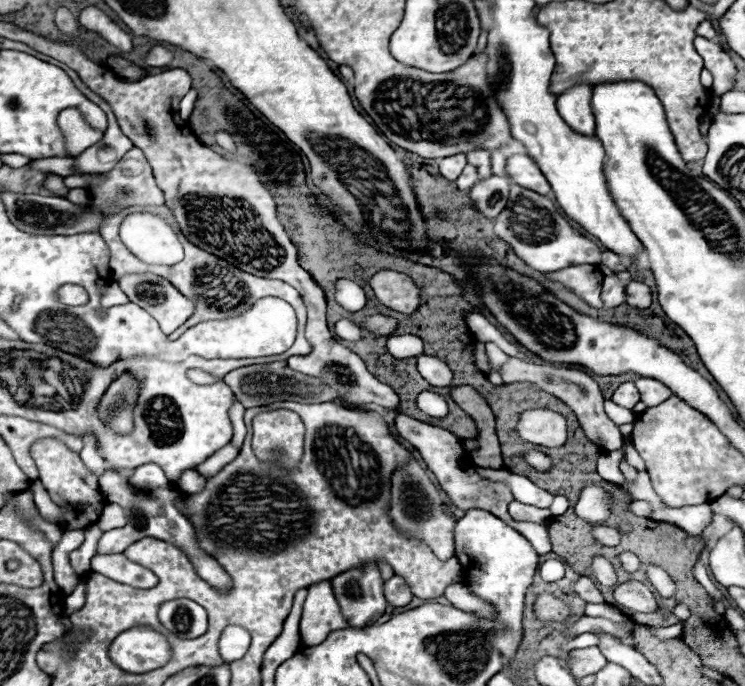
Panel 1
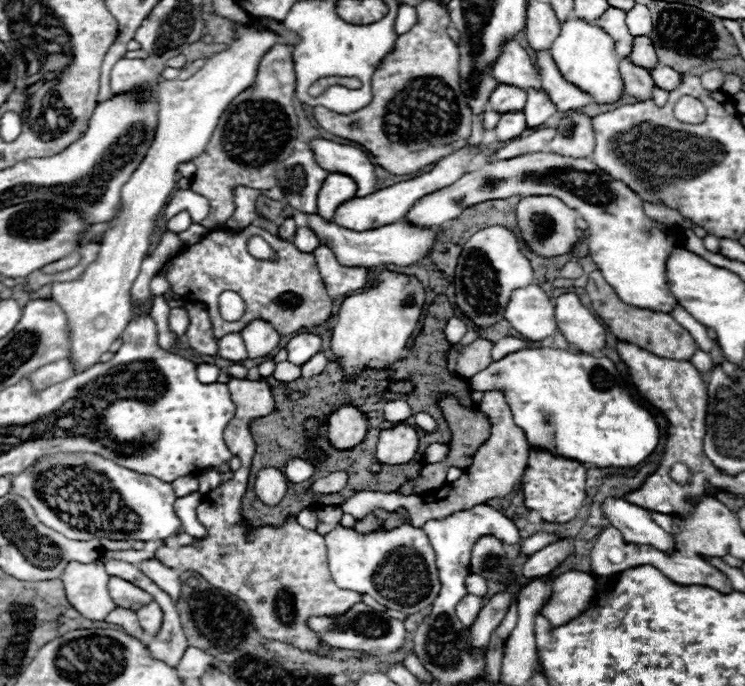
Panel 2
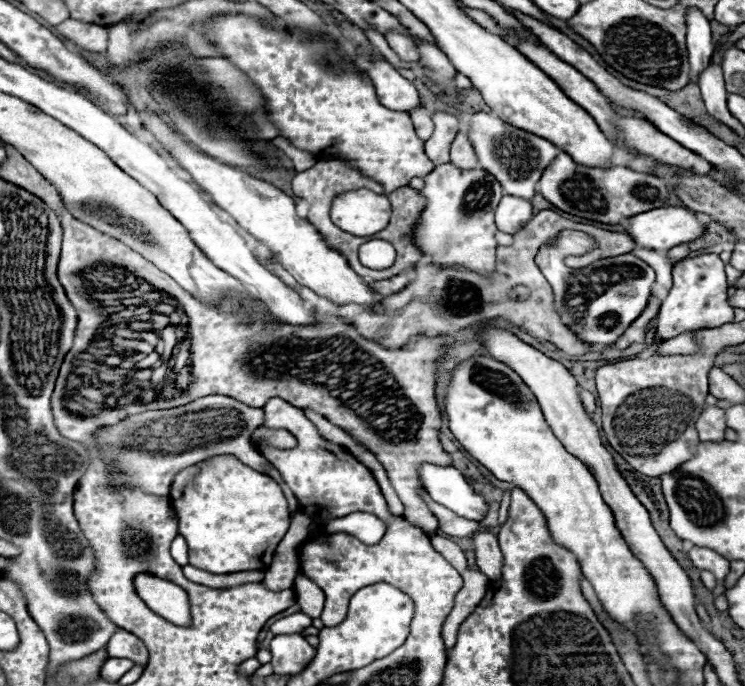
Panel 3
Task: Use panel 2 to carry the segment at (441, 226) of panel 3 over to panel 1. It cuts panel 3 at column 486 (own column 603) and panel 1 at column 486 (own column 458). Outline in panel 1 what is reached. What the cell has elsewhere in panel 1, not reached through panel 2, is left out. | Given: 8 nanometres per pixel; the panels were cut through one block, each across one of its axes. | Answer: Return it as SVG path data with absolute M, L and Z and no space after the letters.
M496 174L486 180L480 180L470 190L470 198L474 200L476 208L490 218L498 216L506 208L508 196L510 196L510 180L506 176Z

